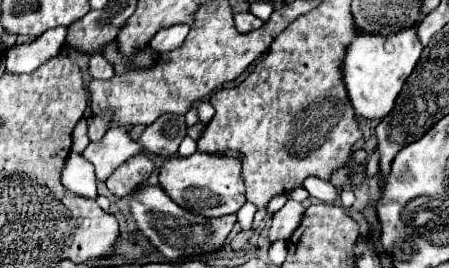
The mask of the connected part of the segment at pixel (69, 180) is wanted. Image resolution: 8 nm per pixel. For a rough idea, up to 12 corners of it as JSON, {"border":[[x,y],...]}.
{"border":[[71,153],[61,173],[67,191],[95,199],[93,165]]}

